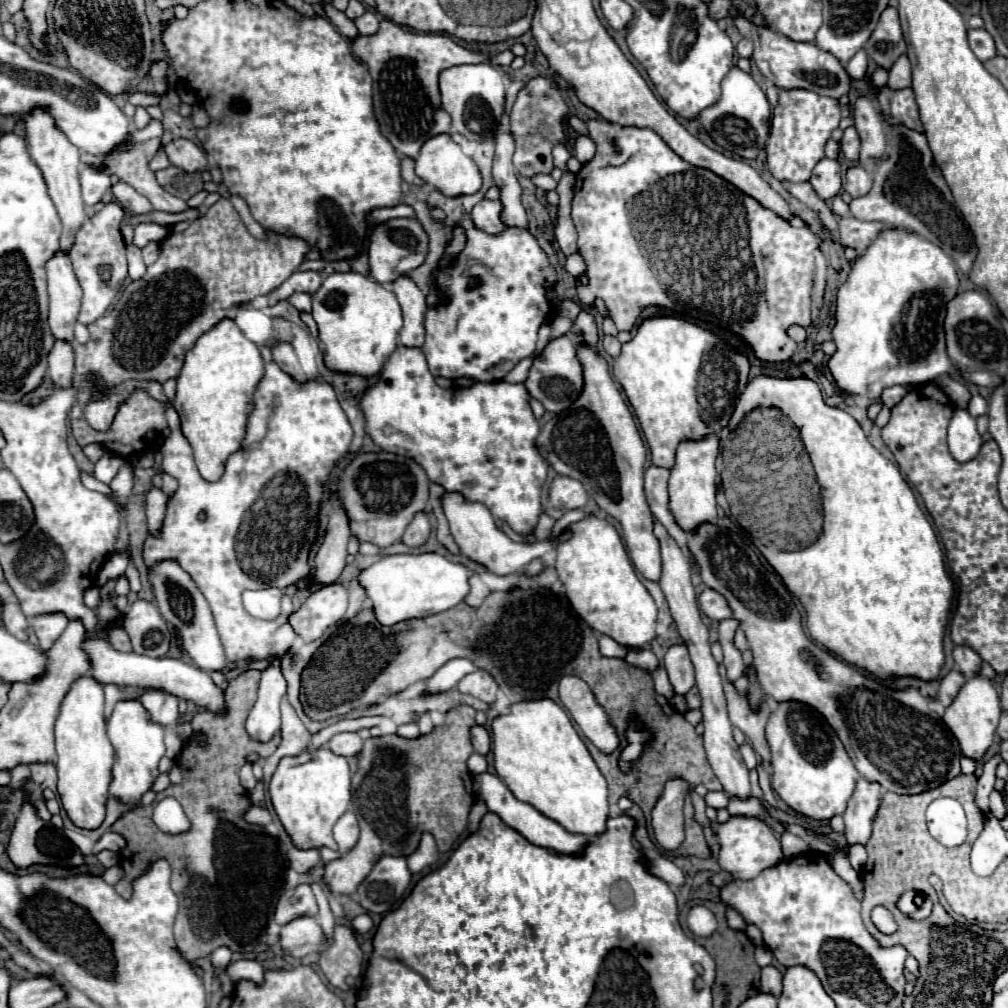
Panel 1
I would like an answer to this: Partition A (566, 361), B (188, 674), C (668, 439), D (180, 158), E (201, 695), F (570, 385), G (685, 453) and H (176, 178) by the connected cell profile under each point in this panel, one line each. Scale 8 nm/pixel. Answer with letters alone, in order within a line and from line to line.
A F
B E
C
D
G
H

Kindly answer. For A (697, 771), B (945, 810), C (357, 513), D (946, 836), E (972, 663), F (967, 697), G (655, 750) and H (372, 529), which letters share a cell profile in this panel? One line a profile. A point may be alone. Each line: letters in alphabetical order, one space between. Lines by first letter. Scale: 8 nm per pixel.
A G
B D
C H
E
F

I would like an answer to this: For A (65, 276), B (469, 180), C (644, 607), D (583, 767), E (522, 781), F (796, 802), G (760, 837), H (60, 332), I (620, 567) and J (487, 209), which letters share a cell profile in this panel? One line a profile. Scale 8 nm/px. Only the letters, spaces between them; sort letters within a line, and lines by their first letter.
A H
B
C I
D E
F
G
J

